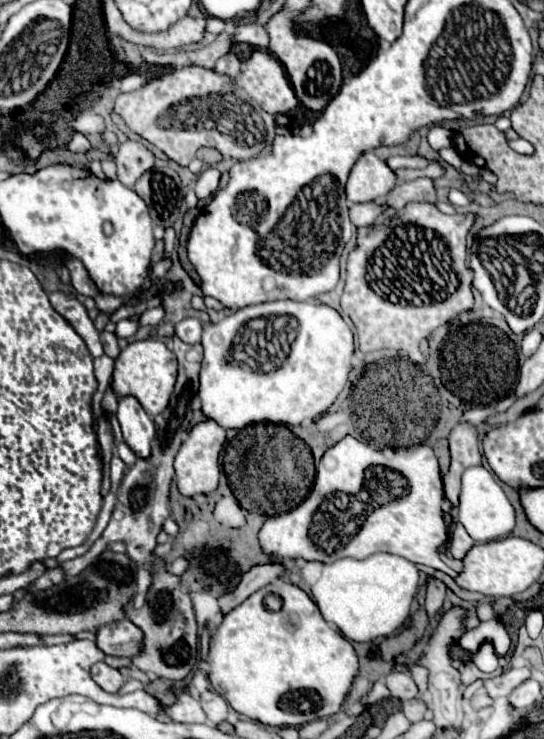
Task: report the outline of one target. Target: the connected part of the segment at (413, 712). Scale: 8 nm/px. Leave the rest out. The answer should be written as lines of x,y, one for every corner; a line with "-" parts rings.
415,697
415,699
411,699
411,701
403,701
401,711
403,711
403,715
405,715
409,721
419,721
419,719
425,715
425,711
427,711
427,703
425,703
421,697

